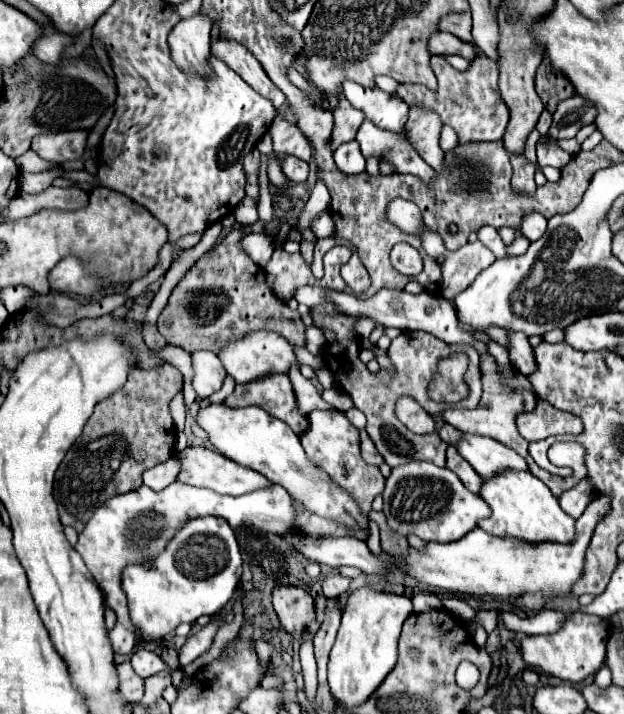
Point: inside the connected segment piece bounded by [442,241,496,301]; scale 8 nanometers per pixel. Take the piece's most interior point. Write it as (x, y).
(460, 268)

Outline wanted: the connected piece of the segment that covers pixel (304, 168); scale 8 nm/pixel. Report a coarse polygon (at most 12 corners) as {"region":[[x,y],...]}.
{"region":[[296,157],[282,159],[282,171],[290,181],[304,183],[310,167]]}

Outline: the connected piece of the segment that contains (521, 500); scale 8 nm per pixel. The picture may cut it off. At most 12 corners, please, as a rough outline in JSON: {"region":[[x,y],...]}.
{"region":[[530,471],[484,477],[492,535],[568,543],[574,519]]}

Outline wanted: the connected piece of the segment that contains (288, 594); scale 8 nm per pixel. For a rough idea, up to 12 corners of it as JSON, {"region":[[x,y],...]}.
{"region":[[276,587],[274,611],[300,637],[316,617],[314,599],[300,587]]}

